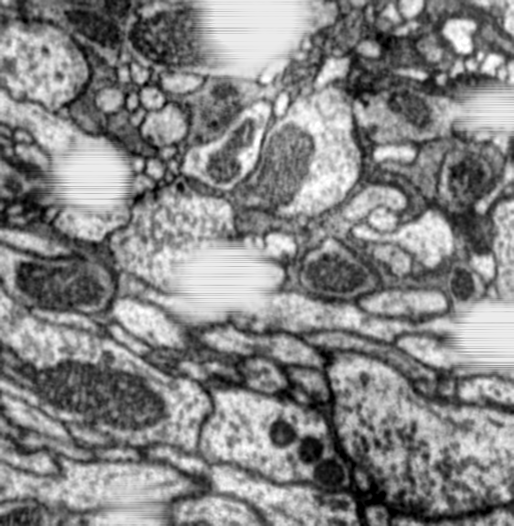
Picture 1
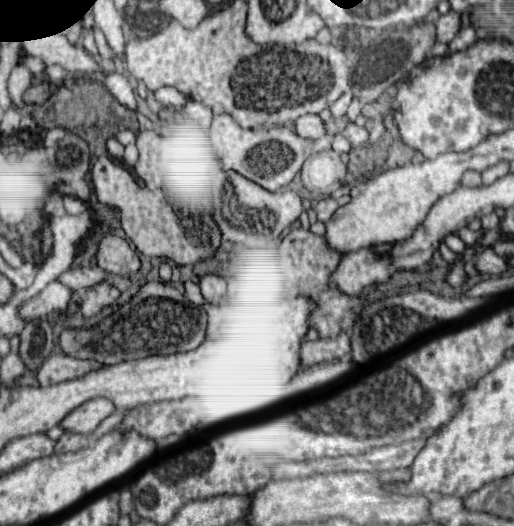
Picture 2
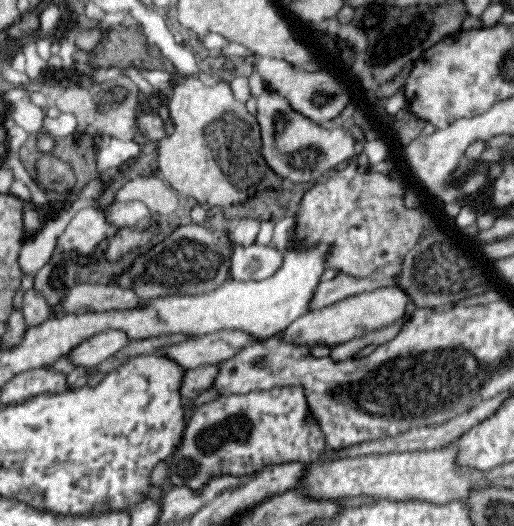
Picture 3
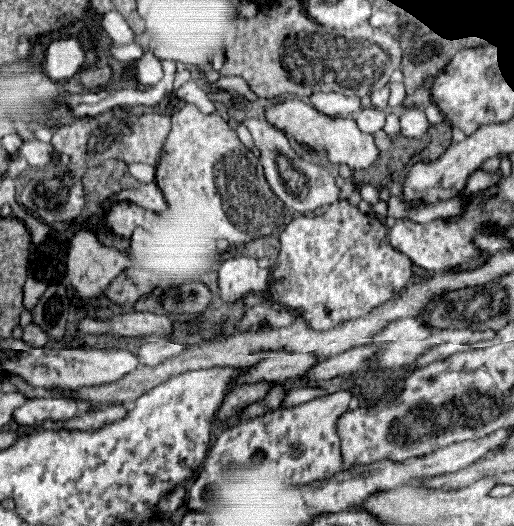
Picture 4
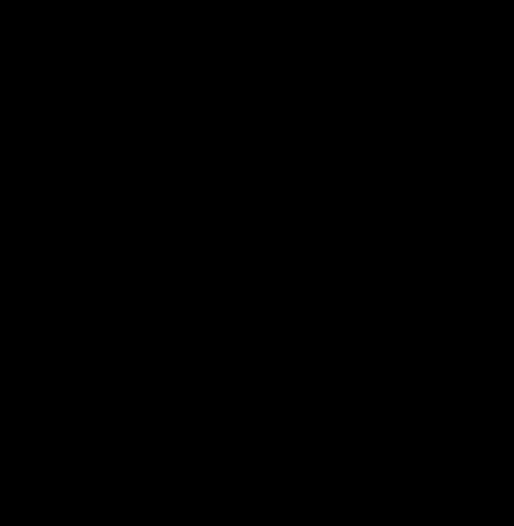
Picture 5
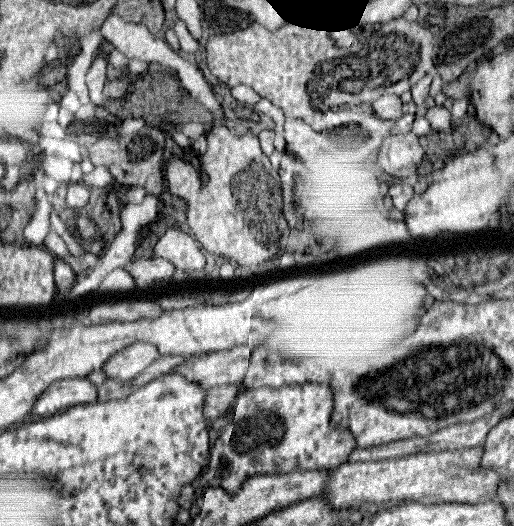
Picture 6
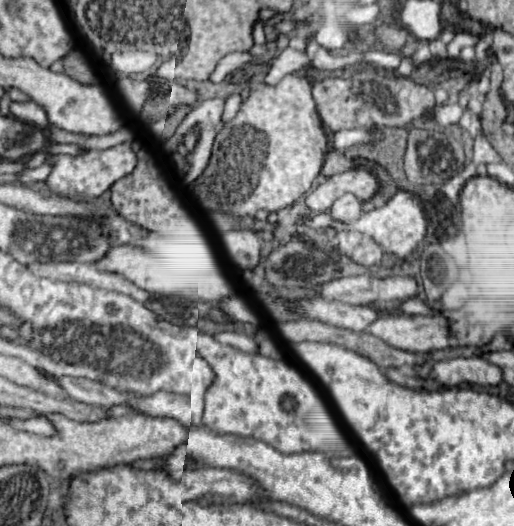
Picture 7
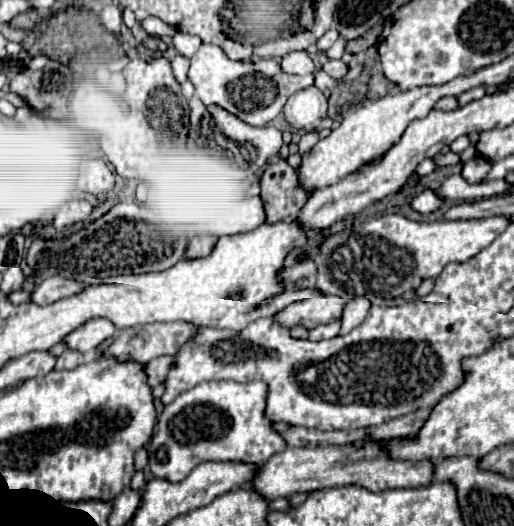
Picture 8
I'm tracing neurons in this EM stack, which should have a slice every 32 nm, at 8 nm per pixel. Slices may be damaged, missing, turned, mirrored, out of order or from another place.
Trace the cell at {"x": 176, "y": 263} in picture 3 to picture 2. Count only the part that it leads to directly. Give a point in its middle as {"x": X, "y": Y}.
{"x": 161, "y": 320}

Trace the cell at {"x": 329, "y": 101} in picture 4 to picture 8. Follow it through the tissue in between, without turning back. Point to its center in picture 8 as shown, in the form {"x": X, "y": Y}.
{"x": 299, "y": 63}

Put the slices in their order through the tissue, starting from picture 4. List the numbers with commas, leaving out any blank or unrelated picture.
4, 7, 1, 3, 6, 2, 8

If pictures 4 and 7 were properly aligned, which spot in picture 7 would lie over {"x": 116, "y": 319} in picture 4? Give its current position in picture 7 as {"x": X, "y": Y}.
{"x": 374, "y": 284}

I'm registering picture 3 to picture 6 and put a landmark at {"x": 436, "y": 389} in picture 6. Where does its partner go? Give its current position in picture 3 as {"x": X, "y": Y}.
{"x": 409, "y": 392}

